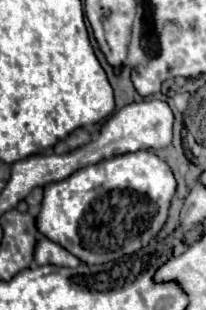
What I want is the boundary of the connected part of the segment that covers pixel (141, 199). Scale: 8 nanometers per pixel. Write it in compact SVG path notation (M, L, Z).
M140 150L132 154L106 158L94 166L86 166L80 172L74 172L72 176L60 182L48 184L44 188L44 200L42 200L40 214L36 218L36 228L42 236L60 244L70 254L74 254L82 264L88 266L106 264L118 260L120 256L138 252L162 232L174 192L176 192L174 174L170 166L164 160L160 160L156 154L148 150Z

